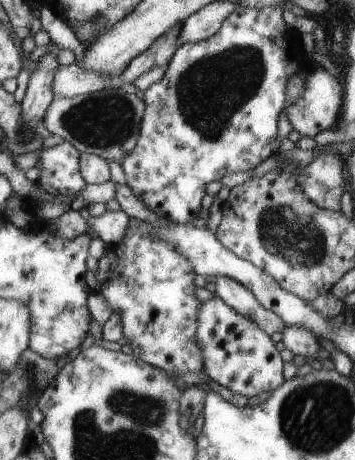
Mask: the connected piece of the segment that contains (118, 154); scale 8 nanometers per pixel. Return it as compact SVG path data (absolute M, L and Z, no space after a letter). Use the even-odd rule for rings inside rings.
M116 85L88 95L55 98L51 101L44 115L45 132L49 134L50 138L57 137L74 144L80 153L97 155L105 160L114 160L121 165L125 155L130 153L136 145L145 107L144 102L139 99L139 96L129 94Z

